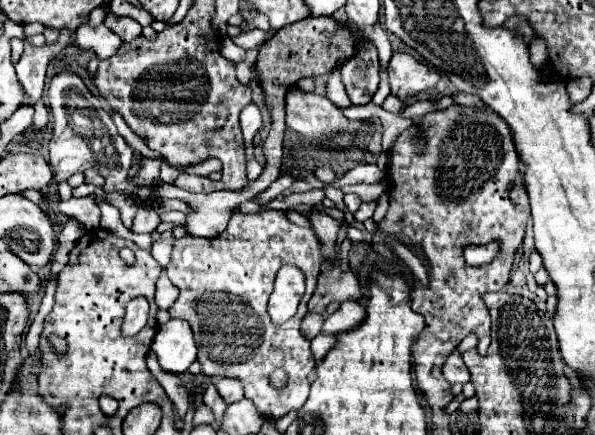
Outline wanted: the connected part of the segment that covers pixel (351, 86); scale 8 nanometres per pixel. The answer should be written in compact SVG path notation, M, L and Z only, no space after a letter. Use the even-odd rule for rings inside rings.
M349 24L353 34L359 40L357 54L341 66L341 80L343 86L355 106L369 104L373 94L379 88L379 62L377 62L377 48L365 36L363 30Z

